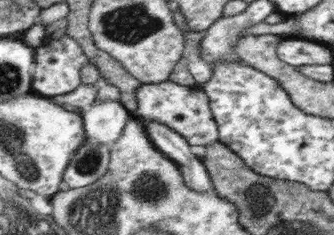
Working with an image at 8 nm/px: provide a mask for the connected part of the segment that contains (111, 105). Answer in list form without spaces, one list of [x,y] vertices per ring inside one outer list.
[[[95,101],[81,109],[85,132],[101,146],[111,147],[118,141],[132,114],[119,101]]]

